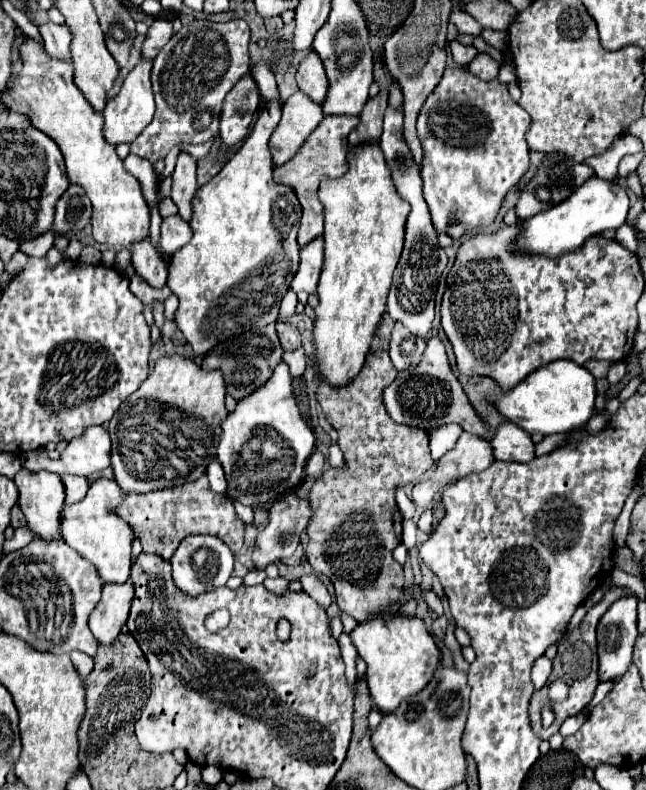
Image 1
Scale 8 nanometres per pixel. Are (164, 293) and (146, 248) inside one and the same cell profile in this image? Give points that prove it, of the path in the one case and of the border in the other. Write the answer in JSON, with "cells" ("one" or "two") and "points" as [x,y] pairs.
{"cells":"two","points":[[136,274],[145,279],[146,283],[154,289],[162,289],[162,287],[167,286]]}

